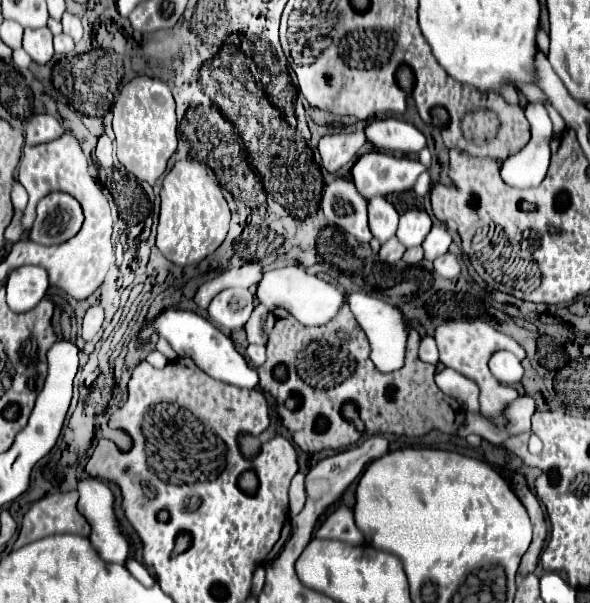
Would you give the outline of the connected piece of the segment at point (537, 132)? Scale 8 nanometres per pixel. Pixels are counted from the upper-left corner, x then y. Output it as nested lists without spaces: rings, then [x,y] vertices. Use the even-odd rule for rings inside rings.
[[[528,103],[524,109],[531,128],[531,139],[508,161],[502,163],[502,179],[518,189],[538,187],[550,165],[550,141],[554,135],[552,119],[540,103]]]

